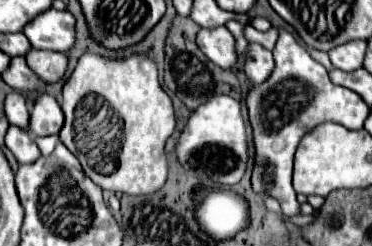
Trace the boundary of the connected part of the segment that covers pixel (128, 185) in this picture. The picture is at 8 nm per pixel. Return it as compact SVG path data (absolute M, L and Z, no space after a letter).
M83 54L79 58L75 72L71 74L69 82L65 82L63 86L61 108L65 114L65 124L59 132L59 138L79 158L81 164L85 162L81 154L81 140L77 140L75 132L75 110L89 94L101 96L109 104L109 108L117 112L117 116L123 120L123 138L121 138L121 150L117 154L119 166L115 166L113 172L101 174L85 170L85 174L97 186L109 192L125 192L131 196L157 192L167 178L167 158L164 148L167 138L175 130L175 114L171 98L163 92L159 84L155 62L143 54L135 54L133 58L125 60L109 60L99 54Z

